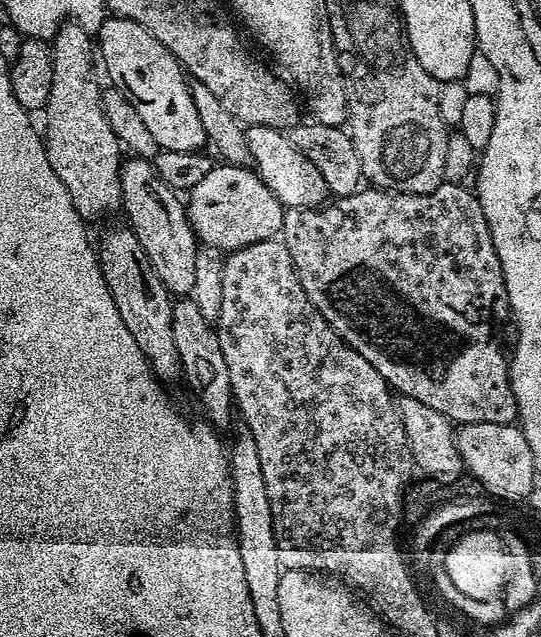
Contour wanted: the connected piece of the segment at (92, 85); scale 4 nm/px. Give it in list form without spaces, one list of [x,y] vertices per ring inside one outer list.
[[[65,23],[61,25],[60,30],[52,36],[50,42],[52,50],[52,78],[50,79],[50,99],[46,99],[42,110],[44,116],[44,129],[42,125],[42,136],[44,138],[44,150],[50,159],[50,167],[54,167],[54,175],[58,175],[58,179],[62,179],[62,187],[66,187],[66,191],[70,195],[70,199],[74,203],[74,211],[78,211],[78,215],[85,223],[92,223],[99,217],[104,217],[107,213],[112,213],[121,208],[122,202],[120,200],[120,167],[122,164],[122,144],[116,137],[114,131],[111,129],[110,123],[103,111],[103,103],[101,101],[102,85],[96,82],[96,77],[92,74],[92,57],[94,61],[94,41],[93,38],[84,30],[81,25],[75,23]]]

